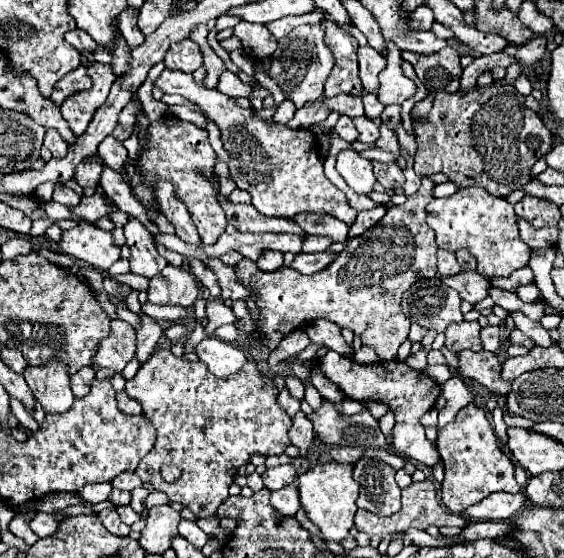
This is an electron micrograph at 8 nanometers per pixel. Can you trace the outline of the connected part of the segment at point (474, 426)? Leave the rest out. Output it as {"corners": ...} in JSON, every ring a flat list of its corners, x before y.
{"corners":[[469,404,461,408,453,422,441,428,439,432,439,454,445,464,445,480,441,484,441,500,445,508,453,514,465,512,467,506,473,506,487,498,493,492,519,492,521,486,515,482,513,476,513,462,511,458,499,448,499,440,487,420,483,408]]}

